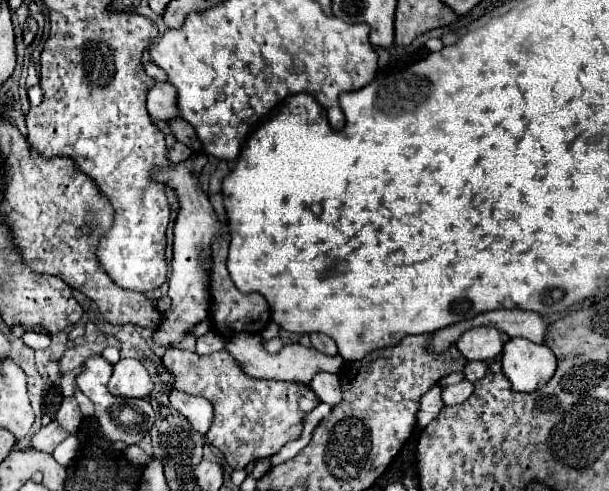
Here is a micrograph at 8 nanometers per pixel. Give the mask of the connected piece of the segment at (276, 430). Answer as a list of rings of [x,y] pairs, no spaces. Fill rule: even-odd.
[[[167,349],[163,363],[175,377],[173,389],[189,395],[201,395],[211,401],[215,417],[209,429],[209,443],[223,453],[233,469],[245,469],[251,461],[279,453],[287,441],[301,435],[305,415],[321,403],[309,385],[253,379],[245,375],[227,351],[197,355],[191,351]]]

